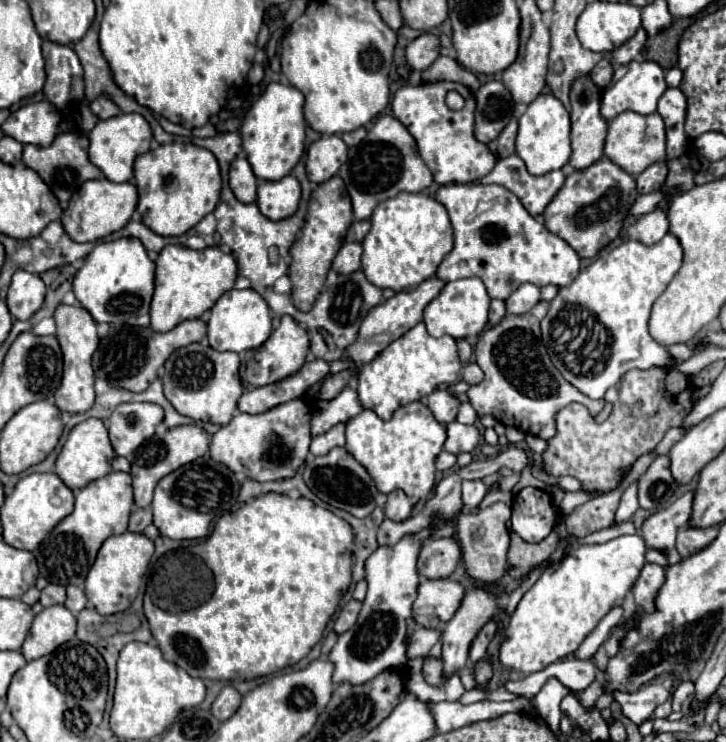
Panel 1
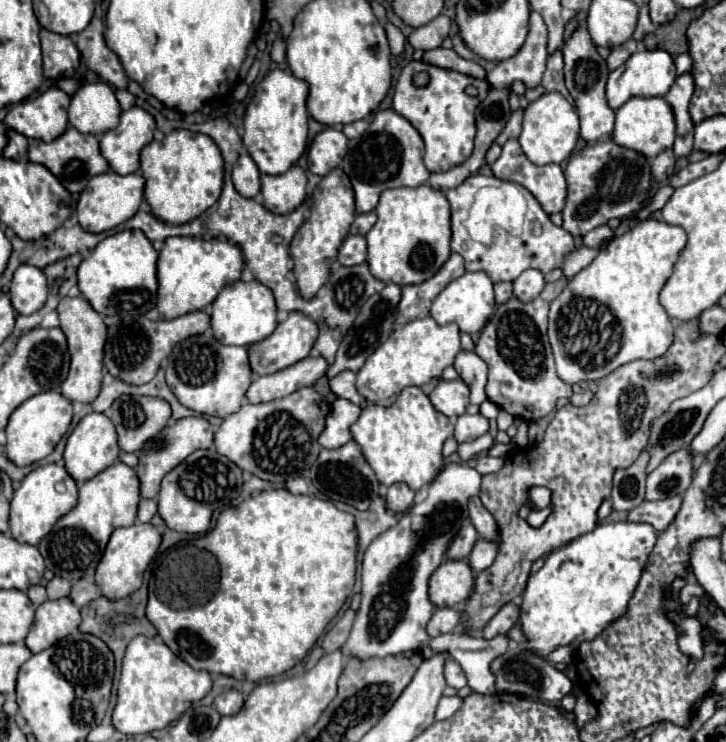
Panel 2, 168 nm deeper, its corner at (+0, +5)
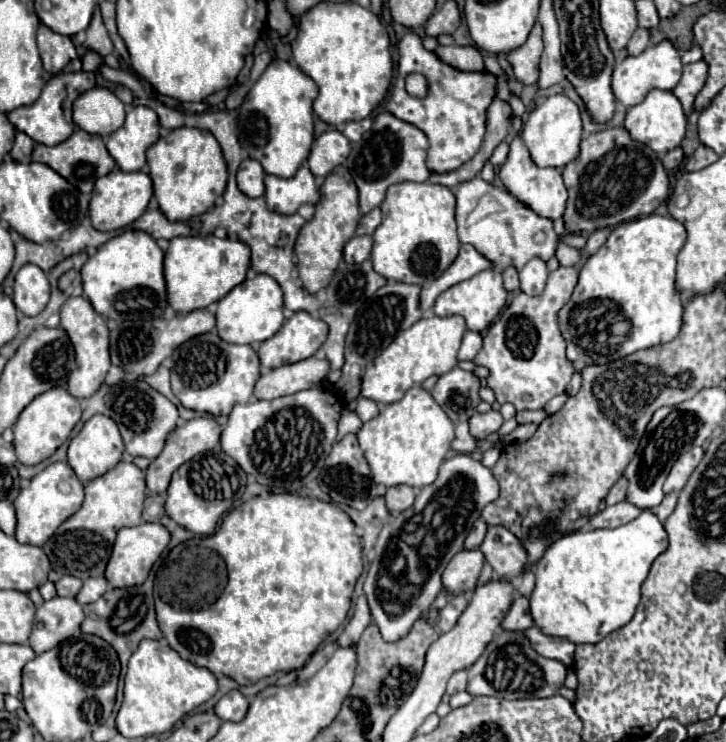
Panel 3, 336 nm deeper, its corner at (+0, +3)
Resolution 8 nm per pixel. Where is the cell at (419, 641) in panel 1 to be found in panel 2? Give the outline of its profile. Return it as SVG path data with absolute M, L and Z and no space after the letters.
M438 607L428 623L428 635L438 637L442 633L450 633L460 625L462 613L452 607Z

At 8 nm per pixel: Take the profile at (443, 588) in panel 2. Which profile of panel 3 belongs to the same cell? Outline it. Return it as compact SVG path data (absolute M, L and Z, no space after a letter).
M480 549L456 553L442 573L444 591L448 591L450 595L474 591L478 585L482 563L484 563L484 555Z

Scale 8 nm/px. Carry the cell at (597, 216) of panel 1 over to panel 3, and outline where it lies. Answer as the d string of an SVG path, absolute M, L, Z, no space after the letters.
M604 129L582 139L580 155L562 171L568 189L564 213L566 231L594 231L650 215L668 199L670 181L660 157L646 145L630 139L626 129Z

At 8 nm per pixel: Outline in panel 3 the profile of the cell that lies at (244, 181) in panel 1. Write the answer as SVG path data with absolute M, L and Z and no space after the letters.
M246 159L240 163L238 175L238 189L248 197L262 197L264 195L264 169L258 161Z

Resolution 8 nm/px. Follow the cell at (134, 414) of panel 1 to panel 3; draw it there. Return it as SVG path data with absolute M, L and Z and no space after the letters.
M138 381L138 383L120 383L110 389L106 395L106 407L110 411L110 417L118 425L124 447L132 457L148 457L156 459L164 447L166 435L176 427L178 421L178 409L174 403L170 403L164 395L154 391L148 383Z

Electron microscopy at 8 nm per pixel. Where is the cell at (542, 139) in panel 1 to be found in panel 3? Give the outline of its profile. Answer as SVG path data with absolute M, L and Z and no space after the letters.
M550 95L544 101L536 105L536 109L528 115L528 121L522 129L524 145L530 151L532 161L538 167L564 167L578 155L578 145L582 137L582 119L580 109L574 101L570 101L566 95Z

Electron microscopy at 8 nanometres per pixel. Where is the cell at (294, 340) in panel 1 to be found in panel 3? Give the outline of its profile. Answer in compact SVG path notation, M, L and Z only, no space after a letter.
M296 311L288 321L284 321L282 329L274 337L260 345L260 365L264 369L274 369L308 359L326 341L326 335L328 325L322 319L314 319L306 311Z

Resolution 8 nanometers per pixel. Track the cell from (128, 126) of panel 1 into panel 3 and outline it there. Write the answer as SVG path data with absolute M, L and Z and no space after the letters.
M132 107L126 113L126 123L114 131L106 149L122 171L140 171L146 165L146 149L158 141L158 115L148 107Z

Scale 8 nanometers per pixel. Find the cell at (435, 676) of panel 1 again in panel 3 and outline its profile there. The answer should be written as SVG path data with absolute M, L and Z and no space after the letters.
M462 669L462 671L456 671L456 673L450 677L450 681L448 681L446 693L448 693L448 695L454 695L454 693L460 693L460 691L466 691L466 683L468 683L466 671L464 671L464 669Z

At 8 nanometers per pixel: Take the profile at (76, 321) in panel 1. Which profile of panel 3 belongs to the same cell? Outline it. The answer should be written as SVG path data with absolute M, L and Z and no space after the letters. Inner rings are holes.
M70 297L60 309L60 317L62 317L60 325L68 333L72 345L74 345L76 365L78 365L78 369L68 379L68 393L72 397L90 397L100 389L100 385L104 383L104 377L110 369L106 319L102 315L96 315L90 301L84 297ZM96 317L98 317L98 323L96 323Z

